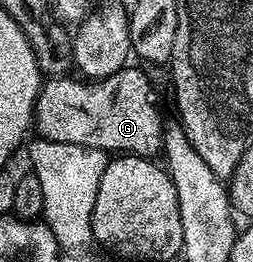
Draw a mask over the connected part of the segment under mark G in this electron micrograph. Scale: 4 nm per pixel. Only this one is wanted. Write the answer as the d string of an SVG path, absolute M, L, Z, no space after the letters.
M124 67L103 80L86 80L78 76L51 75L35 104L34 132L42 140L53 143L85 145L90 149L101 149L108 155L134 155L155 159L163 151L165 120L159 110L159 97L155 94L155 85L139 69Z

